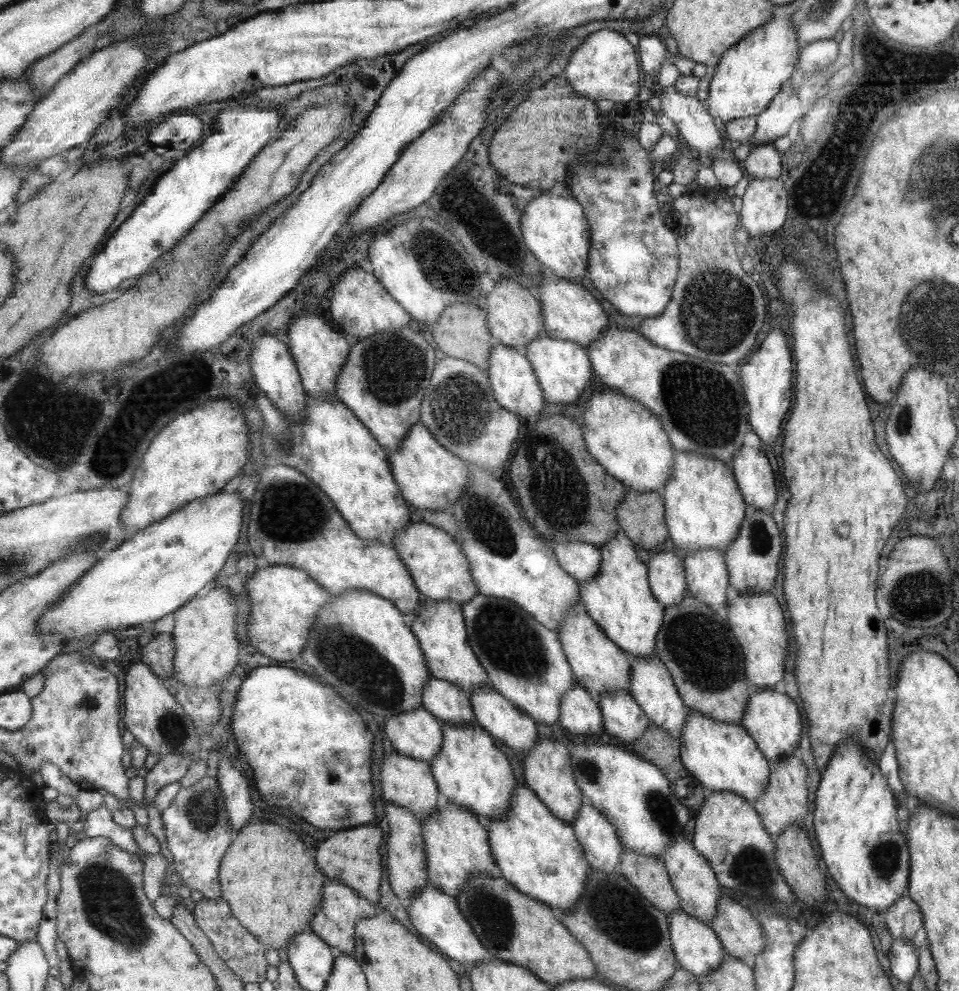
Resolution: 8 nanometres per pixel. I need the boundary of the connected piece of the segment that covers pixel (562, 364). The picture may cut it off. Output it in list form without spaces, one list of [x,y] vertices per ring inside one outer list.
[[[543,334],[525,346],[522,353],[528,357],[541,385],[541,390],[544,390],[545,400],[550,402],[553,412],[557,410],[557,406],[568,406],[570,402],[575,404],[575,400],[591,384],[592,363],[586,350],[581,349],[576,343],[549,338],[547,334]]]

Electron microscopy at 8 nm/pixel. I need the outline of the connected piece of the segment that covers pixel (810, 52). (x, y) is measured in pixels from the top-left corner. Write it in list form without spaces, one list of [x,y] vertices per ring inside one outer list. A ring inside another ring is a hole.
[[[832,39],[819,40],[800,48],[799,68],[803,73],[819,72],[835,63],[837,42]]]

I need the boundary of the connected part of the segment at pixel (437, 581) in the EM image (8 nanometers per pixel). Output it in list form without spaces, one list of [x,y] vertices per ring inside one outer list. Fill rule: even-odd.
[[[418,518],[409,527],[403,527],[403,531],[393,539],[392,546],[401,560],[408,564],[423,597],[432,601],[454,600],[463,606],[480,594],[472,573],[472,564],[457,540],[447,531]]]

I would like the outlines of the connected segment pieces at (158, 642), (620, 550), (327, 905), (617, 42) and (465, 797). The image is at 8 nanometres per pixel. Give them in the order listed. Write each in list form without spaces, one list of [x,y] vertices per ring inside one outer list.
[[[172,632],[158,633],[142,650],[143,664],[147,664],[155,674],[163,678],[170,678],[176,674],[177,645]]]
[[[621,529],[598,549],[601,556],[599,572],[591,581],[578,584],[579,602],[589,618],[621,650],[633,659],[649,659],[655,656],[656,634],[664,624],[664,606],[657,602],[648,586],[648,567],[637,558],[633,542],[624,536]]]
[[[327,882],[323,890],[321,910],[312,918],[312,931],[317,933],[336,953],[349,953],[355,956],[356,926],[360,918],[372,917],[378,914],[379,908],[369,899],[361,898],[353,888],[341,882]]]
[[[603,28],[587,36],[583,43],[572,52],[565,68],[565,79],[573,82],[573,90],[593,101],[612,100],[629,105],[637,96],[639,88],[639,66],[633,46],[617,32]]]
[[[478,721],[471,726],[444,724],[444,735],[444,748],[431,762],[440,792],[448,797],[449,803],[469,809],[486,823],[506,818],[512,808],[517,780],[513,778],[513,766],[507,754],[497,748],[496,738]]]

